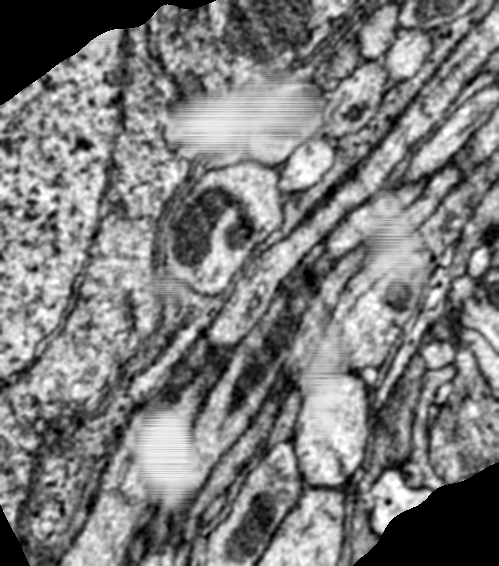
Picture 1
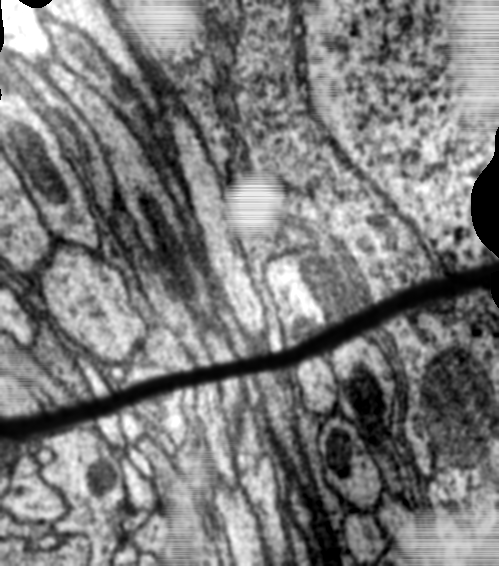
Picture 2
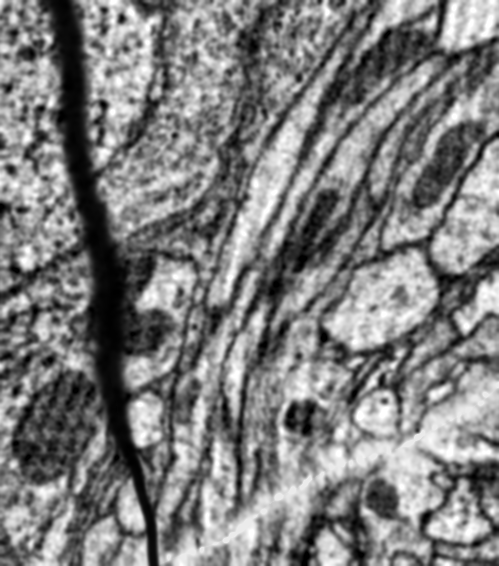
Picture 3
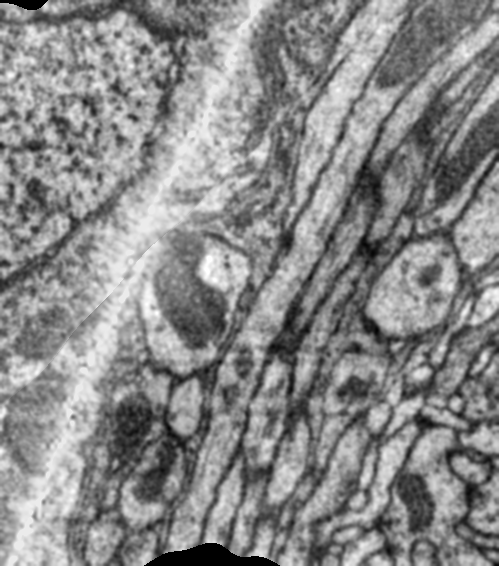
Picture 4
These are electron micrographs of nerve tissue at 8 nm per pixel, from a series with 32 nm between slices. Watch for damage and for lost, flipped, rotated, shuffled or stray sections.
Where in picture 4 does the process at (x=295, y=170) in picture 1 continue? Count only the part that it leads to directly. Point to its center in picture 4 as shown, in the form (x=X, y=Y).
(x=185, y=411)

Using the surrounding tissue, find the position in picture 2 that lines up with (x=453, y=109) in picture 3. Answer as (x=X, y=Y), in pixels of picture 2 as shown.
(x=26, y=108)

